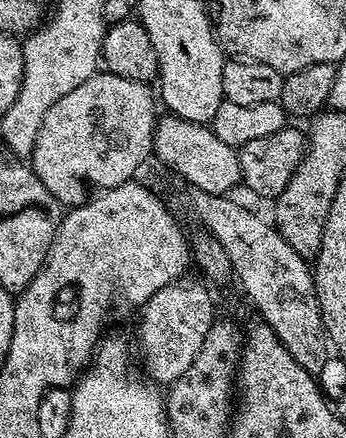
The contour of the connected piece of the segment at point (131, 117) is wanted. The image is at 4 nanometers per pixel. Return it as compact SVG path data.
M107 72L92 74L90 80L86 80L86 84L78 84L78 88L74 88L74 92L66 92L66 96L62 96L62 100L58 100L58 104L54 104L54 108L50 108L50 112L46 112L46 120L42 120L42 128L38 132L38 140L34 144L30 155L32 171L38 176L38 180L43 184L44 189L50 192L50 196L54 196L61 207L64 208L81 206L82 203L88 201L90 192L92 191L103 192L110 188L118 188L123 182L133 181L133 179L139 175L136 173L139 172L140 165L142 165L147 158L150 158L152 154L152 137L156 131L158 121L156 106L158 110L157 95L149 83L139 82L138 80L126 80L122 76Z

